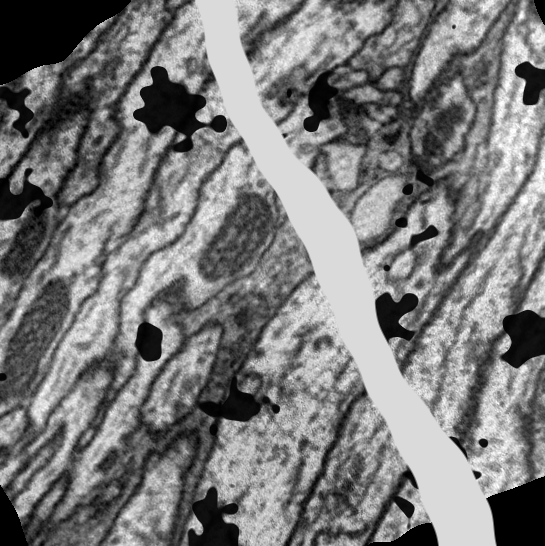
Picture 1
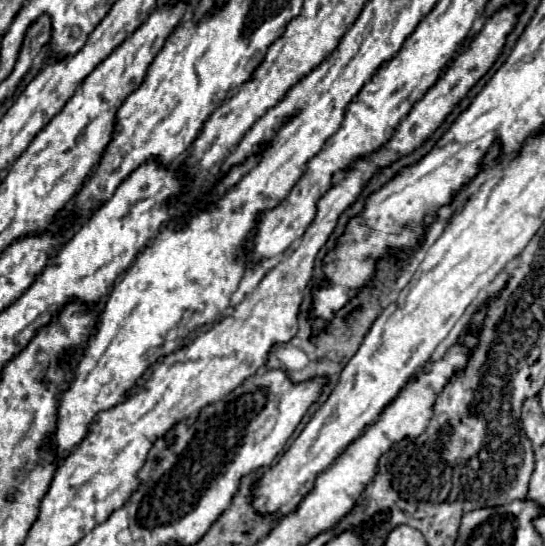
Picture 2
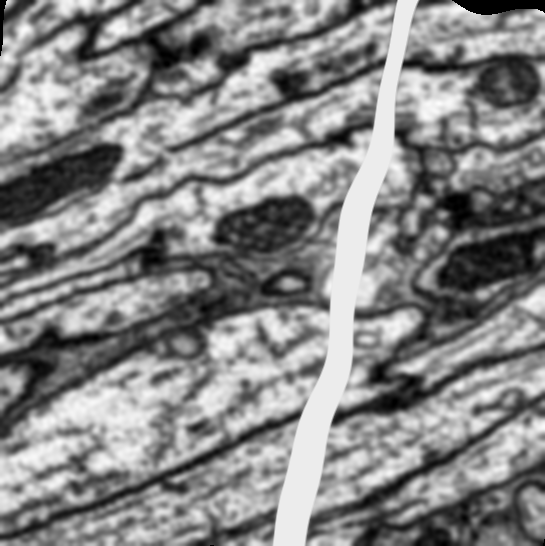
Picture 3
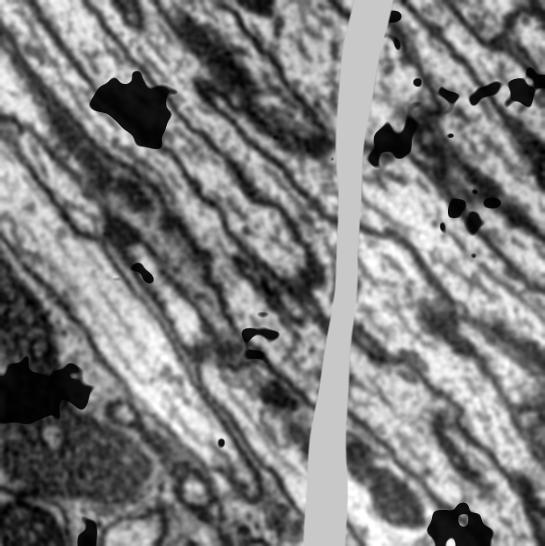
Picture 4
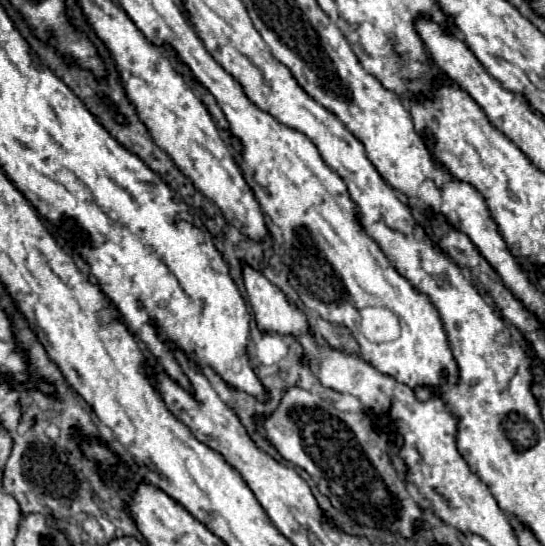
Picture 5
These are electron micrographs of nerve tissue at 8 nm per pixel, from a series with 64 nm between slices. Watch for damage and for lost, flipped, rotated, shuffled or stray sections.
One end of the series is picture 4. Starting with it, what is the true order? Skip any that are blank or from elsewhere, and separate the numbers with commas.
4, 2, 5, 3, 1

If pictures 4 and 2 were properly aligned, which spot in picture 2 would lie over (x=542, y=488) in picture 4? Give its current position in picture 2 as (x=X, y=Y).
(x=19, y=486)

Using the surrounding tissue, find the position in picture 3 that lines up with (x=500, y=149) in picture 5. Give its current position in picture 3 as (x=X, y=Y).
(x=200, y=18)

